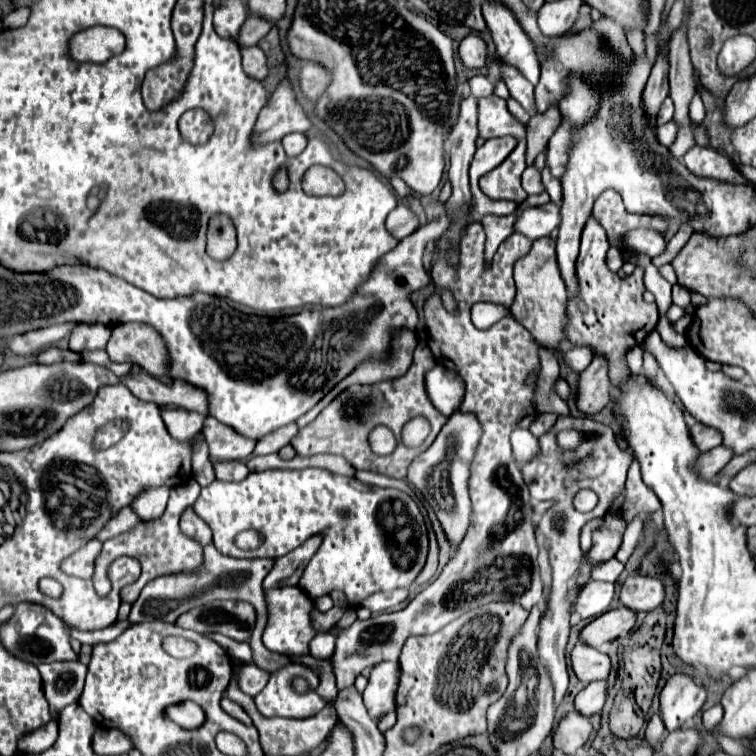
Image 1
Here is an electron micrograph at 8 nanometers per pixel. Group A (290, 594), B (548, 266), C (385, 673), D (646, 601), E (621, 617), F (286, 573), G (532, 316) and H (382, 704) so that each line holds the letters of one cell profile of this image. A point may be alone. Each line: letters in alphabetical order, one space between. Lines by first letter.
A
B G
C H
D
E
F

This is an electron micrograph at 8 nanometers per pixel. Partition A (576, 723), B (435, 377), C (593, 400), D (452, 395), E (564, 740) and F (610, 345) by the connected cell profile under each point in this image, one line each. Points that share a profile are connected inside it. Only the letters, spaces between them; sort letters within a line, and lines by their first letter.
A E
B D
C
F

